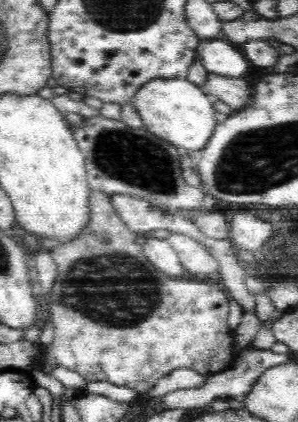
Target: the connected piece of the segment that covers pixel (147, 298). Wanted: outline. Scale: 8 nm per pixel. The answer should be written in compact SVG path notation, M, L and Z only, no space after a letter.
M90 190L89 205L91 213L89 213L87 227L75 239L71 239L69 242L65 241L62 245L51 249L50 252L57 264L57 277L55 277L55 283L53 283L51 293L49 293L49 312L51 313L51 321L53 322L55 333L53 342L50 345L44 346L47 362L76 371L85 382L107 381L113 385L131 388L137 392L139 397L153 390L163 377L170 375L170 372L179 369L179 367L192 369L200 373L201 376L205 376L205 378L212 377L215 373L221 373L221 371L227 371L227 369L233 369L237 356L234 352L234 331L227 324L230 299L218 281L210 284L208 281L203 281L200 277L170 276L163 273L163 271L159 271L159 268L155 267L143 255L142 245L136 242L138 234L130 230L117 215L109 194Z

